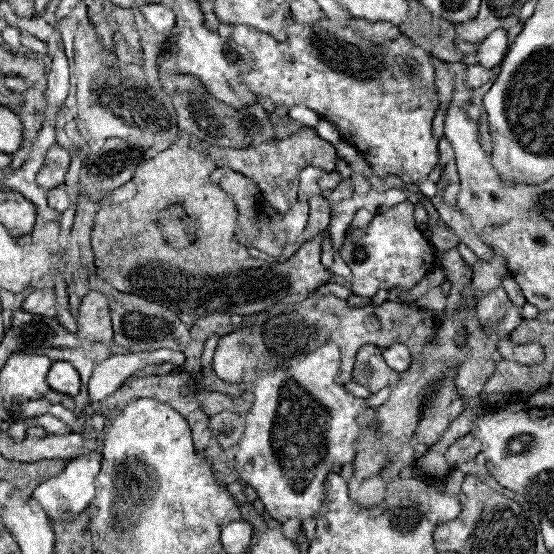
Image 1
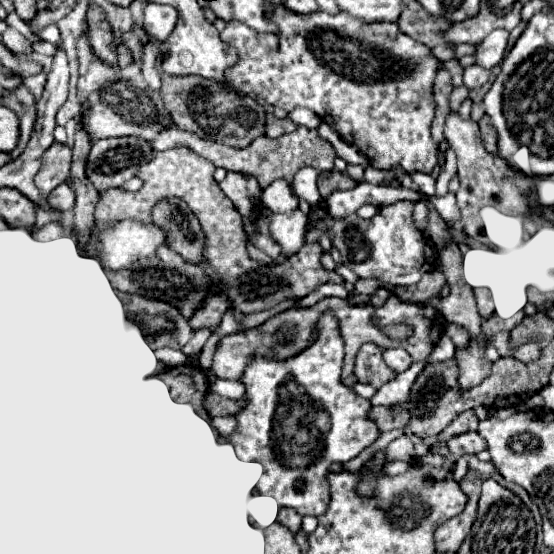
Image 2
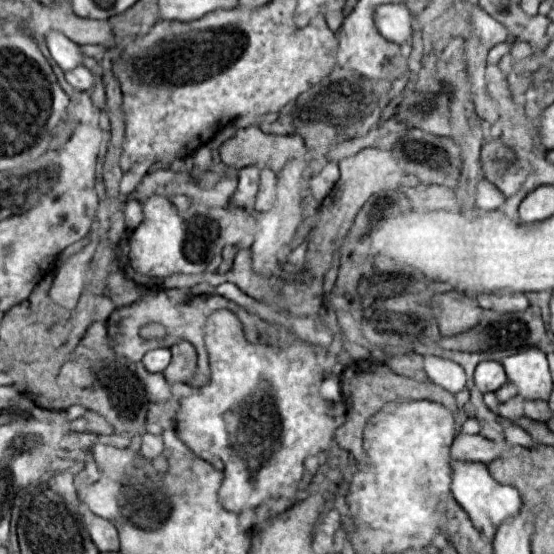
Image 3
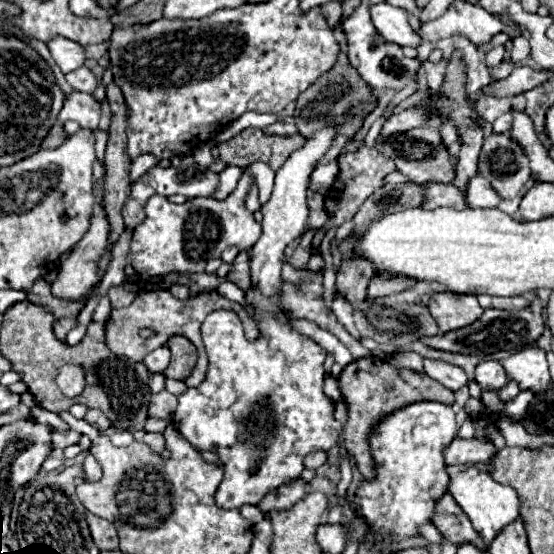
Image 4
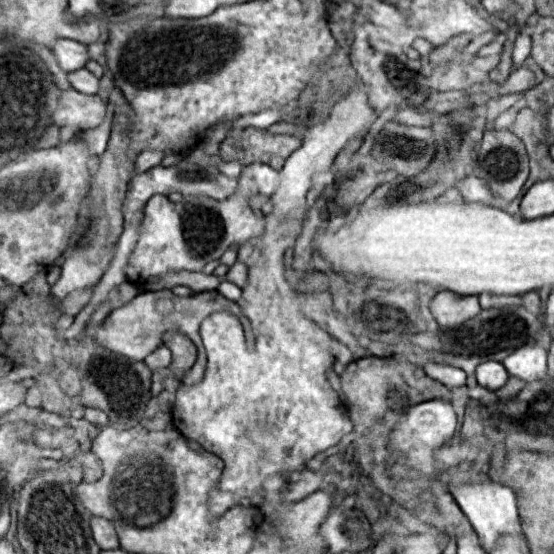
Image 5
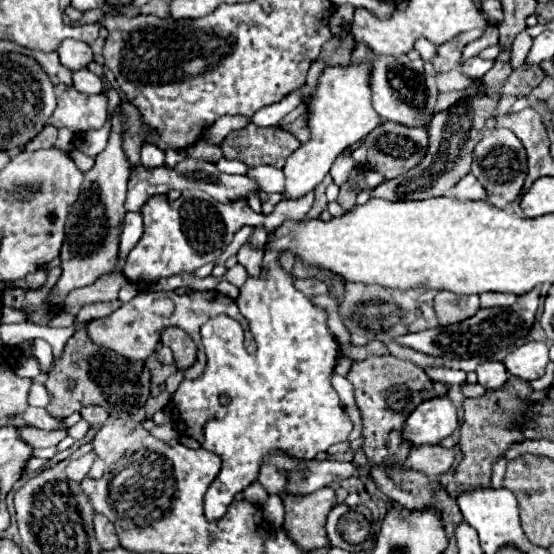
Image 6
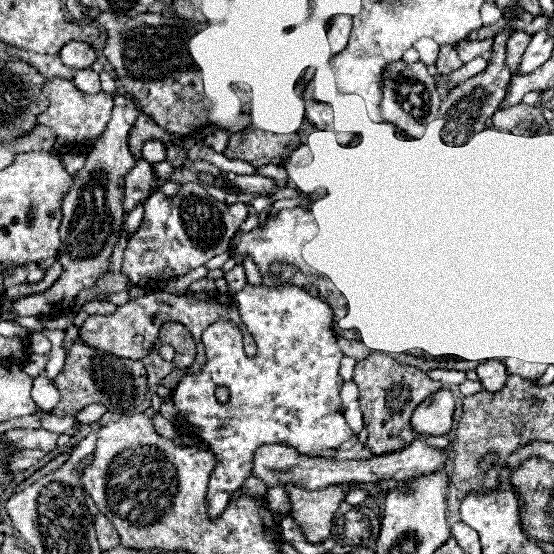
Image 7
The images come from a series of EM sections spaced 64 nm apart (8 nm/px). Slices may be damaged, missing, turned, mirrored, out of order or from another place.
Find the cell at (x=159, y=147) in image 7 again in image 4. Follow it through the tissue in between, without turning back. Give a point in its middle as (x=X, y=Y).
(x=143, y=164)

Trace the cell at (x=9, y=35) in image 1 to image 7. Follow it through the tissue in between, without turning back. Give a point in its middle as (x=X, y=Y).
(x=518, y=44)

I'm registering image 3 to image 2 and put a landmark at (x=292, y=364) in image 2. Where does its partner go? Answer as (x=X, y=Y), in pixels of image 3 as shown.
(x=261, y=364)

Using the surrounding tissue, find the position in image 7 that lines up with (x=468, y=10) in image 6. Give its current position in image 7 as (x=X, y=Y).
(x=468, y=10)

